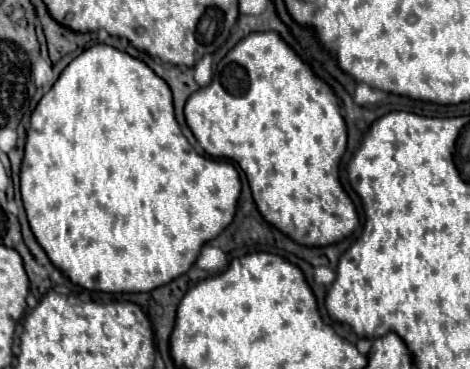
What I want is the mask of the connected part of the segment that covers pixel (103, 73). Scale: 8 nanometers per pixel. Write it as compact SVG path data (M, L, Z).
M92 45L90 49L80 53L60 73L58 81L40 99L40 103L32 113L28 139L26 139L26 153L24 153L22 171L20 171L20 191L22 191L24 209L38 243L44 247L52 263L84 289L106 291L106 293L144 293L144 291L162 287L172 279L184 275L194 265L202 245L218 237L234 219L240 189L242 189L240 175L230 161L218 161L218 159L196 153L196 149L182 135L182 129L174 117L172 91L168 83L160 79L144 61L124 51L118 51L110 45Z

